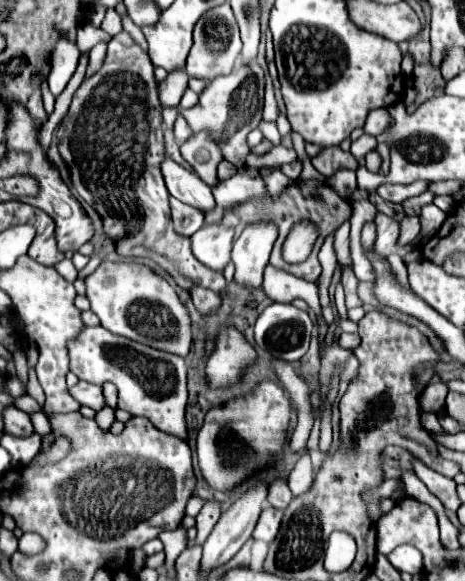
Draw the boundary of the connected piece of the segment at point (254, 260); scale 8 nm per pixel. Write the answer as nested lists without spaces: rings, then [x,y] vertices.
[[[255,222],[255,226],[247,226],[241,236],[235,240],[233,244],[233,252],[231,252],[231,258],[235,262],[235,280],[243,286],[251,286],[251,288],[257,288],[261,286],[263,282],[263,270],[269,262],[269,254],[271,254],[271,248],[277,240],[277,230],[275,226],[263,226],[263,222]]]

